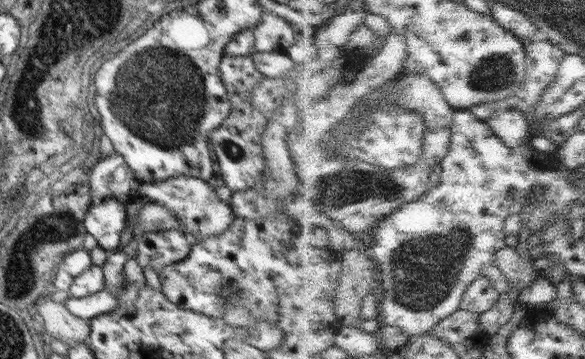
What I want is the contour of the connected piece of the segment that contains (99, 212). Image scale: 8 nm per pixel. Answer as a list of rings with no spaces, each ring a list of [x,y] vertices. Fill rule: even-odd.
[[[106,198],[87,209],[85,228],[105,251],[119,250],[121,233],[127,224],[126,207],[121,200]]]

